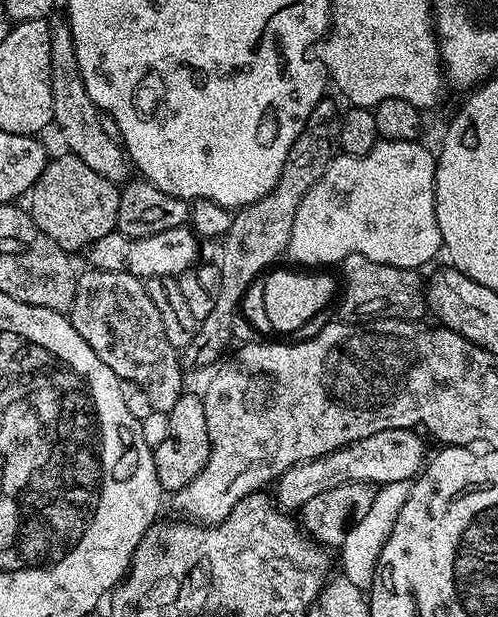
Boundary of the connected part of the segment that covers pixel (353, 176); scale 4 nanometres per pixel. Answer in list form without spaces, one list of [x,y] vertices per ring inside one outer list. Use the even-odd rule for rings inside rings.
[[[380,141],[375,144],[371,150],[360,157],[349,157],[346,155],[336,156],[330,167],[321,175],[321,179],[312,189],[301,199],[297,207],[297,213],[293,219],[293,229],[289,235],[287,244],[287,253],[295,262],[303,267],[331,267],[346,262],[349,255],[365,255],[365,259],[373,259],[382,265],[392,265],[397,271],[404,269],[422,270],[422,265],[427,265],[435,256],[440,256],[443,249],[443,240],[441,231],[437,227],[437,215],[435,214],[435,163],[437,157],[434,152],[431,153],[419,141]]]

